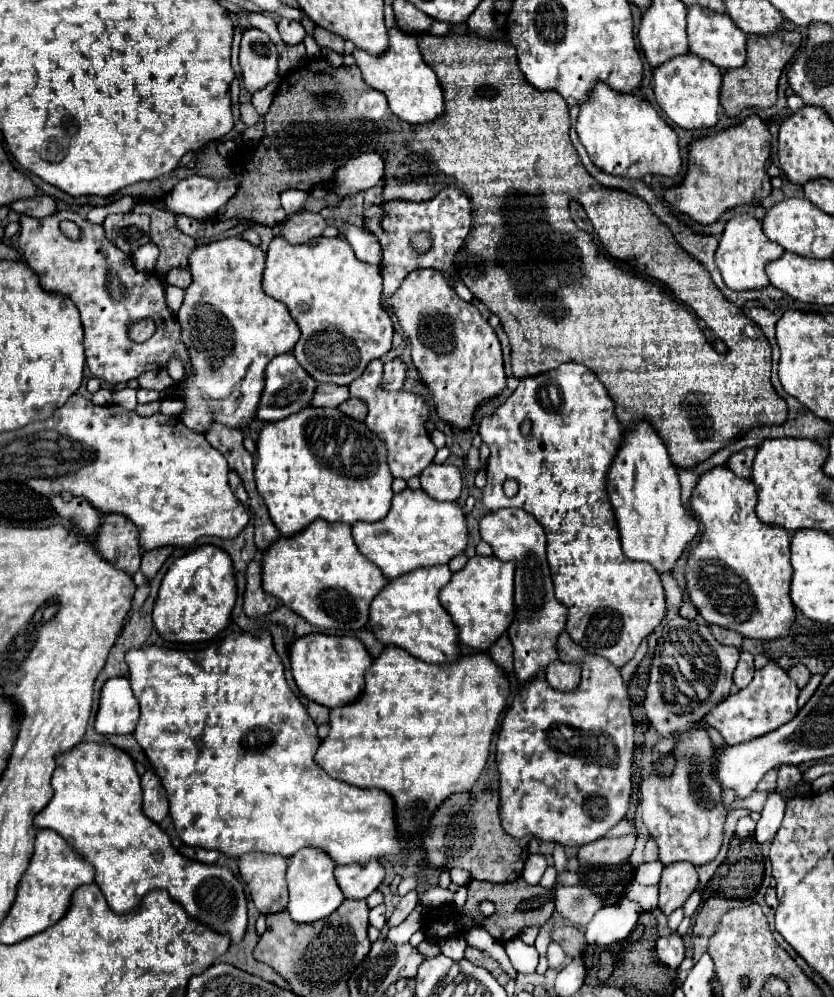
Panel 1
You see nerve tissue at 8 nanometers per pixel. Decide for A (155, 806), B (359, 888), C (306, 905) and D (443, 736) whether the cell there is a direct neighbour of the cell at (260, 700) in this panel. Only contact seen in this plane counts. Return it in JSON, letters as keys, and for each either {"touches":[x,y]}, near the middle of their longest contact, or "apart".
{"A":{"touches":[163,789]},"B":{"touches":[361,862]},"C":{"touches":[319,849]},"D":{"touches":[364,787]}}

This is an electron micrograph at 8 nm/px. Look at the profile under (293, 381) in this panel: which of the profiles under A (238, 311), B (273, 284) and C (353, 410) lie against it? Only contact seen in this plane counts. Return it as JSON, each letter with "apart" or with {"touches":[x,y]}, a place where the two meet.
{"A":{"touches":[263,379]},"B":{"touches":[303,367]},"C":"apart"}

